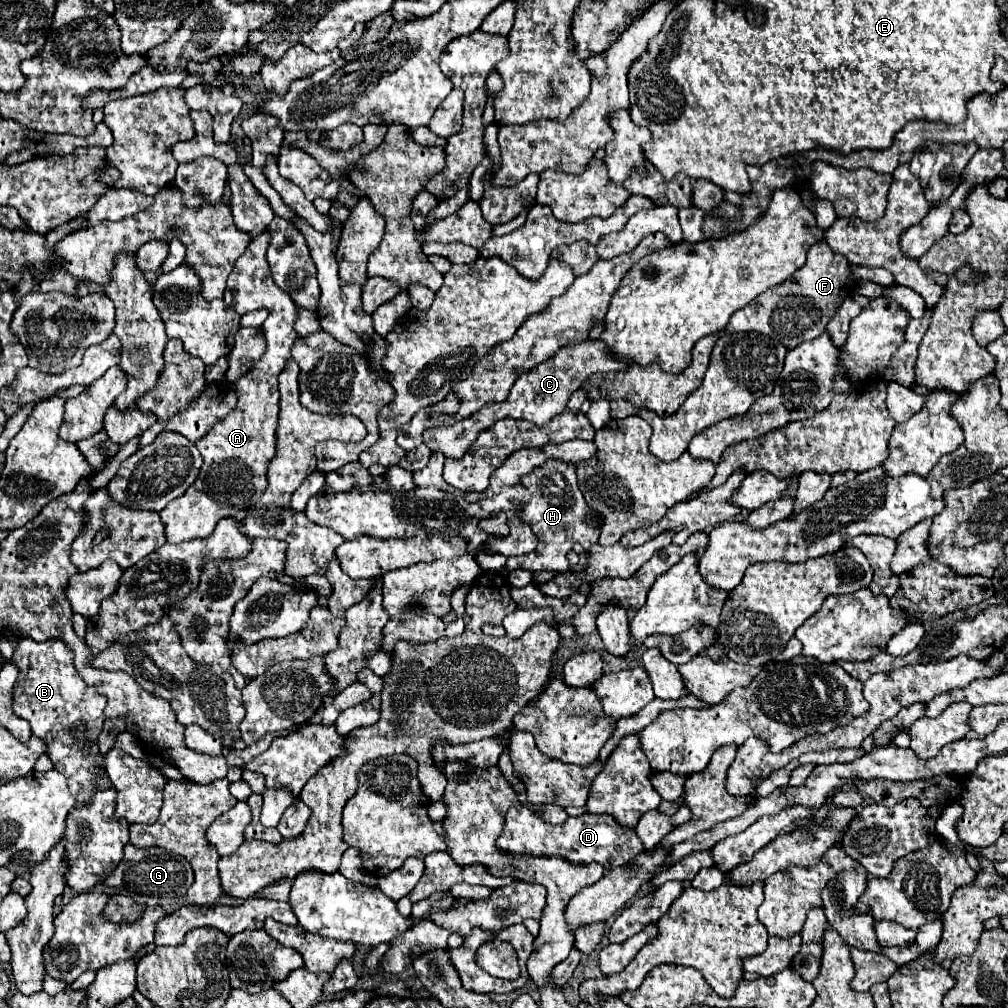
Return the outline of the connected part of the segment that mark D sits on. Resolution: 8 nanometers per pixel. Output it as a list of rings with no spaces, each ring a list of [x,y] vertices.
[[[512,806],[512,810],[508,810],[504,830],[502,830],[496,846],[498,846],[498,850],[504,850],[506,854],[558,856],[558,858],[568,858],[568,862],[572,862],[572,864],[598,862],[606,870],[628,864],[636,854],[640,854],[644,850],[638,836],[634,836],[634,830],[622,828],[608,814],[602,814],[602,816],[598,816],[598,814],[570,816],[564,824],[552,826],[552,824],[540,820],[526,806]]]

